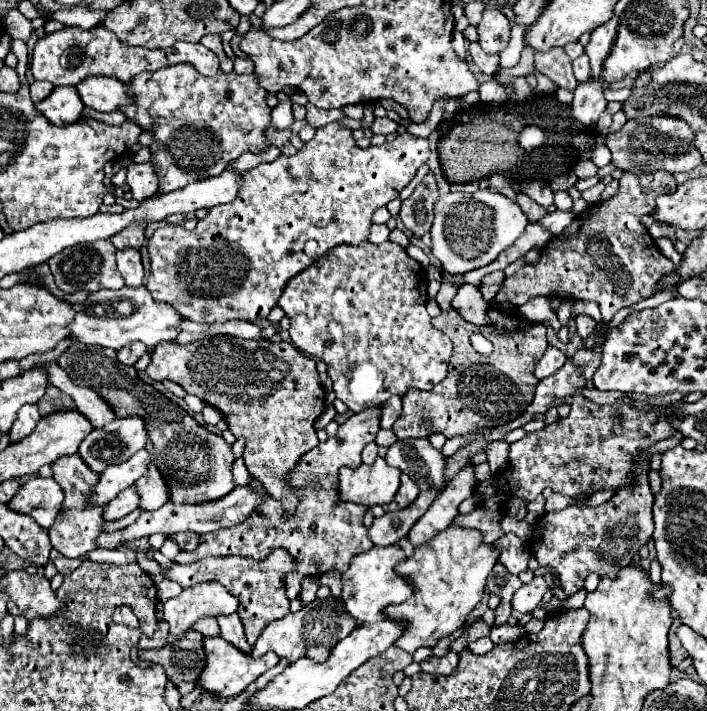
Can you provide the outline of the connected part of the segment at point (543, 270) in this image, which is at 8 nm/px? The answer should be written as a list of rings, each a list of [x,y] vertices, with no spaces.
[[[664,170],[650,174],[624,172],[618,194],[576,216],[576,220],[542,250],[538,264],[524,266],[518,274],[502,282],[496,300],[514,306],[522,306],[538,296],[592,300],[600,306],[602,320],[608,324],[618,310],[658,294],[658,282],[676,268],[666,256],[662,256],[640,218],[654,210],[654,200],[660,194],[670,194],[676,186],[674,176]]]

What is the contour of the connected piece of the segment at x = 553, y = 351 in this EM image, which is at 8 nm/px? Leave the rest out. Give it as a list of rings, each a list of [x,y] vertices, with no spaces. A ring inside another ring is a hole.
[[[550,346],[546,350],[546,354],[540,358],[540,362],[536,364],[536,370],[534,370],[534,376],[536,378],[546,378],[546,376],[552,376],[556,370],[560,370],[566,362],[566,354],[560,352],[558,348]]]

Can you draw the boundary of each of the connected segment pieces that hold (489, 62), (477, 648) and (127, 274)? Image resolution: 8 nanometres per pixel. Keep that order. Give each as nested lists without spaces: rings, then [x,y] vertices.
[[[470,42],[468,46],[468,52],[474,60],[474,64],[484,72],[484,74],[494,74],[496,68],[498,68],[498,54],[486,54],[478,42]]]
[[[486,636],[486,638],[480,638],[480,640],[472,642],[472,644],[468,644],[468,648],[470,648],[470,652],[472,652],[472,654],[476,654],[476,656],[482,656],[482,654],[490,652],[490,650],[494,648],[494,644],[492,644],[492,640]]]
[[[126,248],[126,250],[118,250],[116,252],[116,262],[118,262],[118,270],[126,282],[126,286],[142,286],[142,256],[140,250],[134,248]]]

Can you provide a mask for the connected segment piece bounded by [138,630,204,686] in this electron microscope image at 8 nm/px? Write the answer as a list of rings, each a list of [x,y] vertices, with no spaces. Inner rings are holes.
[[[190,630],[184,638],[160,650],[138,650],[138,656],[140,660],[160,664],[176,686],[180,682],[196,682],[204,668],[202,636],[196,630]]]

